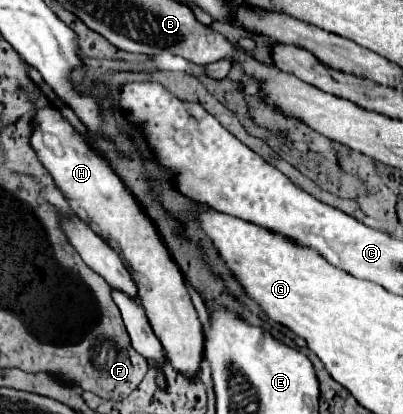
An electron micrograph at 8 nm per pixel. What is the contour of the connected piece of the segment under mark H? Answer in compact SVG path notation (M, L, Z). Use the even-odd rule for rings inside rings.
M50 103L38 107L36 119L32 123L30 145L42 165L54 177L56 187L64 193L64 197L78 209L86 211L84 217L92 231L96 231L120 255L124 265L128 265L128 271L138 287L138 297L142 305L124 291L112 289L112 297L122 313L132 347L140 355L144 355L150 365L162 365L166 351L166 357L174 365L174 369L188 377L194 377L202 361L202 323L190 301L184 275L172 261L168 249L156 233L156 227L144 215L136 197L126 189L120 177L104 161L104 157L96 149L92 149L84 141L84 137L70 125L70 121L64 119L60 111Z

